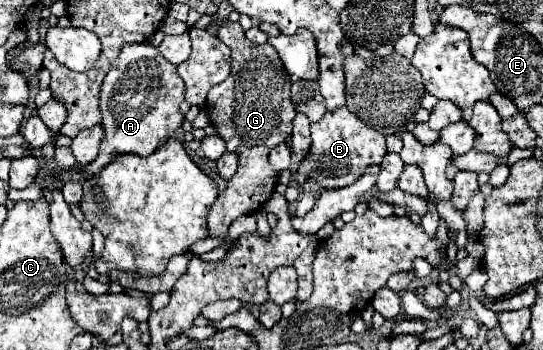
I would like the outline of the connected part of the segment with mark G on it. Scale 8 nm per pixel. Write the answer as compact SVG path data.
M240 23L222 25L218 29L218 37L232 49L232 71L226 81L222 81L220 85L210 89L208 99L206 99L206 111L208 111L212 125L216 127L216 133L226 141L226 151L232 151L238 155L238 171L234 173L234 177L228 181L226 189L216 197L216 203L208 211L208 235L210 237L226 237L228 227L234 219L258 211L264 205L264 201L270 199L270 195L274 193L274 185L278 183L278 173L268 163L268 155L270 155L272 147L276 147L278 143L284 143L290 137L292 121L296 117L296 107L290 99L292 81L290 81L284 65L280 63L276 49L272 49L270 43L264 43L264 45L248 43Z

